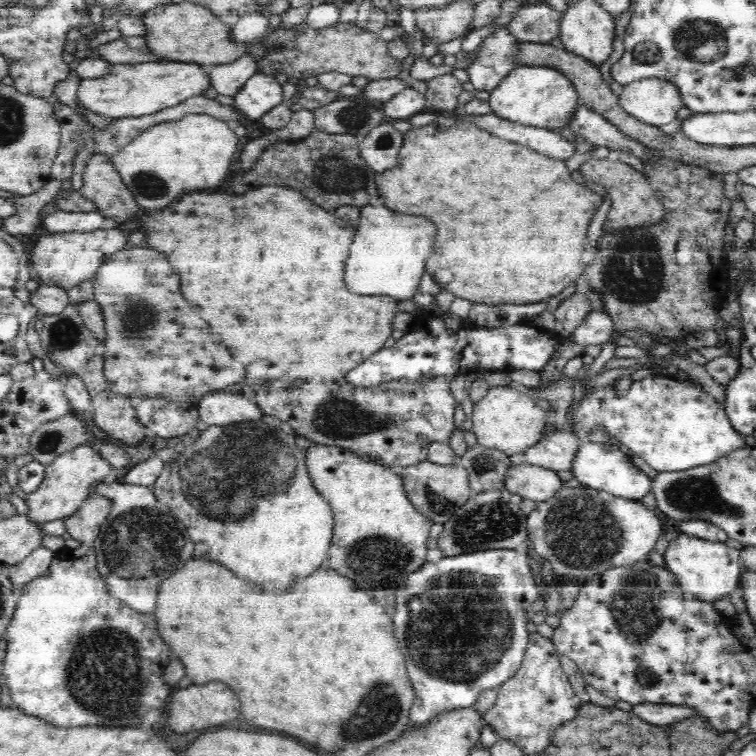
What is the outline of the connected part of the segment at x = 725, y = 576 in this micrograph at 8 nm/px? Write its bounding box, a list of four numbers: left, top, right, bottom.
[663,533,742,603]

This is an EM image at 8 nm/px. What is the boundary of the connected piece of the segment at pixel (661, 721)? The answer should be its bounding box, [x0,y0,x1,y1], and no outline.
[632,703,696,726]

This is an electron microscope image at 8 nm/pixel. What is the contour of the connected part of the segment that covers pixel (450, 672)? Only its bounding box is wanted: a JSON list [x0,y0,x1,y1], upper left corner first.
[392,548,543,724]

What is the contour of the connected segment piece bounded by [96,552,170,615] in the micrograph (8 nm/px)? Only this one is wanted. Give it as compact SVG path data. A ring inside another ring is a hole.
M97 552L98 574L106 580L106 586L110 595L126 604L129 608L142 614L154 614L158 606L157 594L160 584L169 578L170 574L164 576L152 576L152 578L124 579L112 572L106 564L104 554Z

